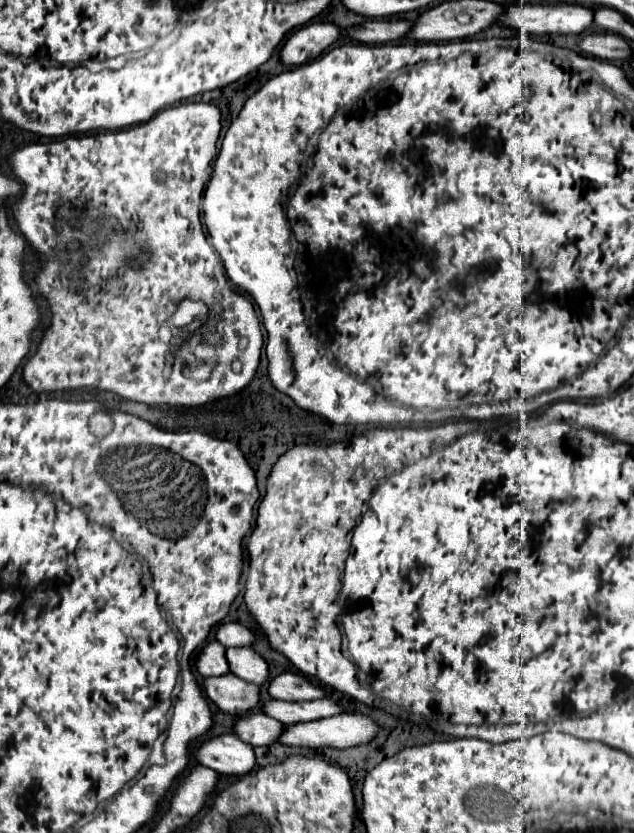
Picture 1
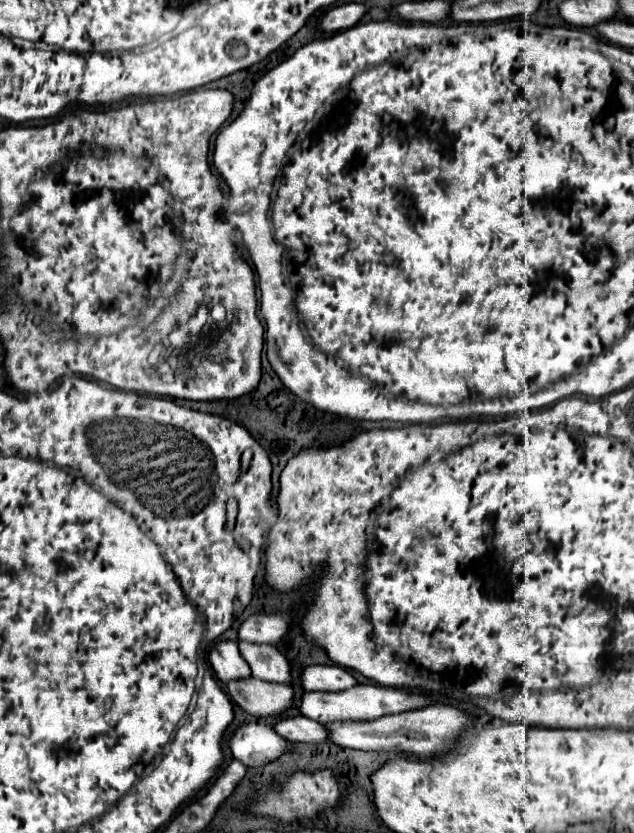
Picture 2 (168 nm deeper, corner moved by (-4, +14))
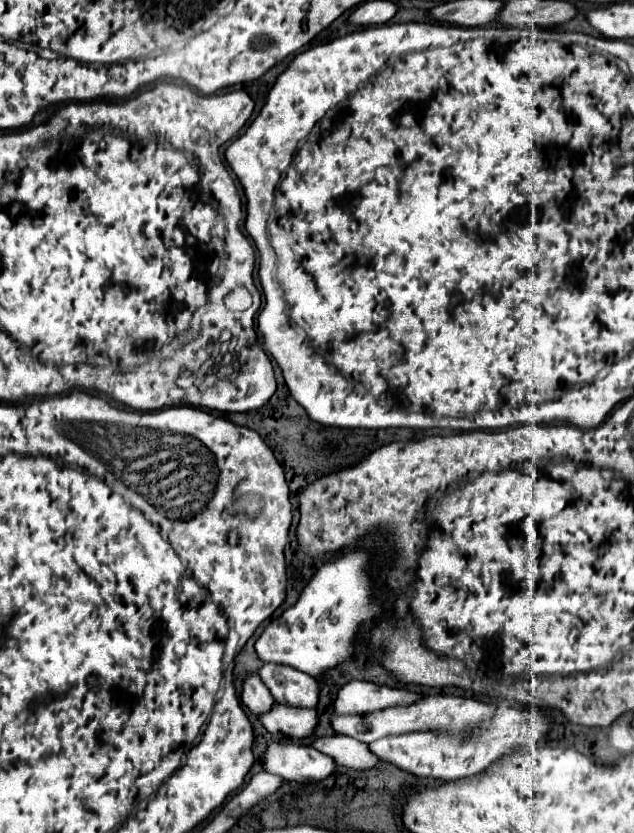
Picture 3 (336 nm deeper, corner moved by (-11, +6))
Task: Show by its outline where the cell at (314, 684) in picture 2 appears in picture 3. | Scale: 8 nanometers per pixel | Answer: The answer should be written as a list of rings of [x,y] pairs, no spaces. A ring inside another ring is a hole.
[[[351,681],[337,693],[335,711],[337,715],[365,715],[389,707],[411,705],[421,697],[423,695],[411,693],[407,689],[375,685],[367,681]]]

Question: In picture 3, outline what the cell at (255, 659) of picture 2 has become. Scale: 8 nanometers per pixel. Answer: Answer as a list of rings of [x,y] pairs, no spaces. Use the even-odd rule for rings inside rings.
[[[263,665],[259,669],[261,681],[269,687],[279,705],[315,709],[319,703],[319,683],[297,669],[285,665]]]

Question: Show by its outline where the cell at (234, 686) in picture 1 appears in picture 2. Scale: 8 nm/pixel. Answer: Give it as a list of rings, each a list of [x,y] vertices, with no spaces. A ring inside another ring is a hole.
[[[256,677],[234,679],[226,683],[230,699],[254,717],[280,715],[292,703],[292,687],[284,683],[270,683]]]

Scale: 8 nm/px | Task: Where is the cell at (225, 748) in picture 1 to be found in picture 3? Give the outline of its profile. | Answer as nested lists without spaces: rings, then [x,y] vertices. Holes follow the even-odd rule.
[[[271,743],[263,759],[269,773],[297,783],[323,781],[337,769],[335,759],[329,755],[297,743]]]

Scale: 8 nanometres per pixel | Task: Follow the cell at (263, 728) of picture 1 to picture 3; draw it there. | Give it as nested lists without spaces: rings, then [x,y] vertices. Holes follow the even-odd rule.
[[[335,735],[335,737],[319,737],[313,743],[315,749],[321,753],[331,755],[339,765],[355,769],[355,771],[369,771],[381,763],[381,759],[371,753],[367,743],[355,741],[347,735]]]

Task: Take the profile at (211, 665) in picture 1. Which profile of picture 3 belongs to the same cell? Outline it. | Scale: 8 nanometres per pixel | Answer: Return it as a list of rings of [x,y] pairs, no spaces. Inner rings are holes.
[[[249,675],[249,677],[245,677],[241,701],[243,701],[243,705],[245,705],[253,715],[257,715],[257,717],[263,715],[263,713],[267,713],[267,711],[275,705],[275,699],[271,697],[269,689],[263,685],[263,681],[259,679],[259,675]]]

